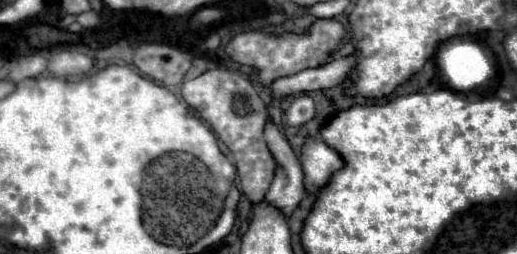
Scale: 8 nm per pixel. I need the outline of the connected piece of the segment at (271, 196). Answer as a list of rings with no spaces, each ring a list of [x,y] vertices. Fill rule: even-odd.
[[[273,119],[267,121],[263,135],[265,135],[267,147],[277,163],[277,171],[275,171],[269,191],[265,193],[265,201],[269,205],[281,209],[289,217],[305,195],[303,169],[301,169],[301,163],[299,163],[297,155],[293,153],[289,141],[281,135],[281,131]]]

